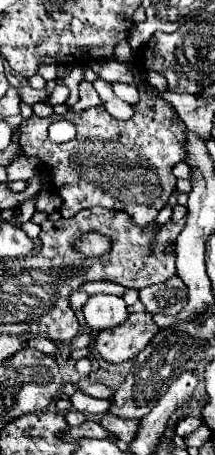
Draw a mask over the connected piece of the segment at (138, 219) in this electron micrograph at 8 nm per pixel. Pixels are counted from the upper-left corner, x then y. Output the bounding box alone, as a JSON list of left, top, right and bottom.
[19,96,187,226]

